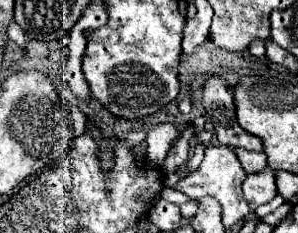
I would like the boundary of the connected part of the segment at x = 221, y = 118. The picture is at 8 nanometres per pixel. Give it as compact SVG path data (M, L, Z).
M212 77L206 81L202 105L214 123L220 145L232 147L232 149L242 147L250 151L262 151L262 139L258 139L256 135L250 135L238 125L234 97L226 87L224 79Z

